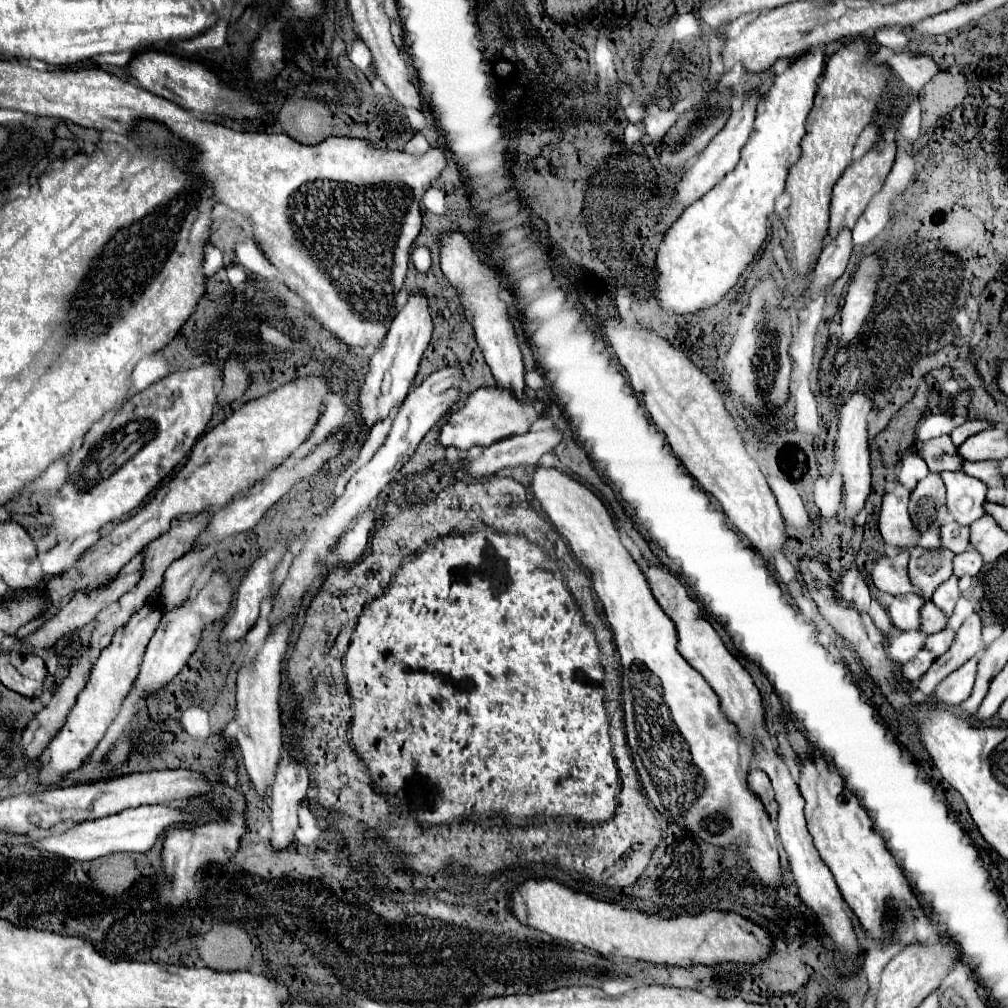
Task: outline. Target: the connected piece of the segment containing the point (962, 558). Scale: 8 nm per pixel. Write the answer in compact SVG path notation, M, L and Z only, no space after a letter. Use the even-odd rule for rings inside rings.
M970 549L964 553L958 553L954 557L954 575L962 577L962 575L976 575L982 567L982 557L978 551Z

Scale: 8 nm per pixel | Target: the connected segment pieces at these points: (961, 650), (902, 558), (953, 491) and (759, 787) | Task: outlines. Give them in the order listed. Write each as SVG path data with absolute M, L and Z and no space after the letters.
M978 613L968 617L962 627L956 631L954 645L938 657L932 667L928 669L926 675L918 681L918 687L924 695L932 695L936 685L948 677L952 671L956 671L960 665L964 665L968 659L984 651L984 641L982 641L982 619Z
M896 551L892 557L880 557L872 569L874 585L890 595L916 593L922 597L922 591L912 585L908 577L908 551Z
M944 471L940 477L948 489L946 507L960 525L970 525L986 513L984 501L988 487L980 479L970 477L964 471Z
M750 769L748 771L748 785L762 799L768 815L774 819L776 813L778 813L778 803L774 799L774 791L772 791L768 775L764 771L760 771L760 769Z

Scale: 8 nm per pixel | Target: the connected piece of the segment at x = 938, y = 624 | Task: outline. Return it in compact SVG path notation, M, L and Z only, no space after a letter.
M928 601L924 605L924 611L922 611L922 627L920 627L920 631L932 635L932 633L942 631L946 625L948 625L948 617L932 601Z

